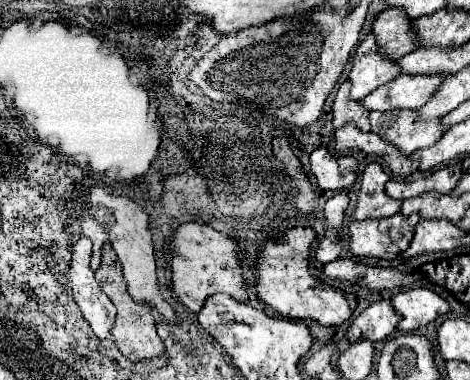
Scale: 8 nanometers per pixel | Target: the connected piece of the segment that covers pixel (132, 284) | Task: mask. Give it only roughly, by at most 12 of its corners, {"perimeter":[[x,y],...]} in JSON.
{"perimeter":[[93,187],[83,233],[117,253],[131,297],[179,323],[163,299],[149,215],[129,197]]}

